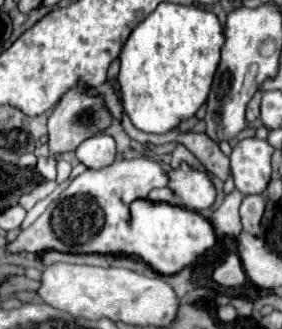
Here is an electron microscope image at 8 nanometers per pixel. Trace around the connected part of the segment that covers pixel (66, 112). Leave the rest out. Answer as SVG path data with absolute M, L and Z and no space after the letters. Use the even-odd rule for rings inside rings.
M81 87L67 91L65 97L53 109L49 123L47 123L49 125L49 151L51 151L51 155L55 157L55 155L75 151L81 141L101 133L109 125L109 121L111 119L107 115L107 109L105 109L105 103L101 97L93 97L87 91L83 91Z

